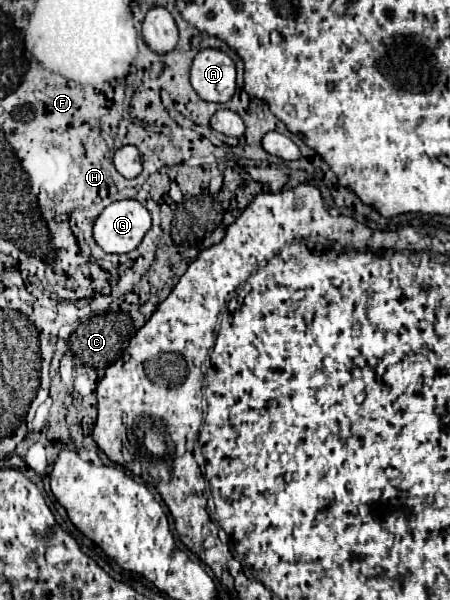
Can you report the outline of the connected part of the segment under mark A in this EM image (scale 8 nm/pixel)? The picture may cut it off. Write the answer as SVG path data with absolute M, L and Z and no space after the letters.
M213 48L201 50L191 66L191 86L205 102L227 102L235 92L233 60Z

